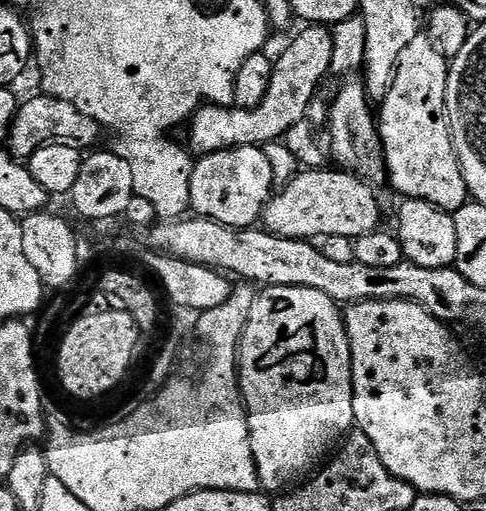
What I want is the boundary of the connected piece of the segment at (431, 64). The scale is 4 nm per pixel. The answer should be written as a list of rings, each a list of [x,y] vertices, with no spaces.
[[[426,34],[413,37],[397,65],[391,92],[387,95],[377,115],[379,138],[383,140],[383,162],[385,175],[400,191],[400,196],[420,199],[437,205],[443,211],[457,212],[469,202],[465,177],[461,173],[455,142],[451,136],[451,123],[447,119],[447,73],[448,56],[444,55]]]

